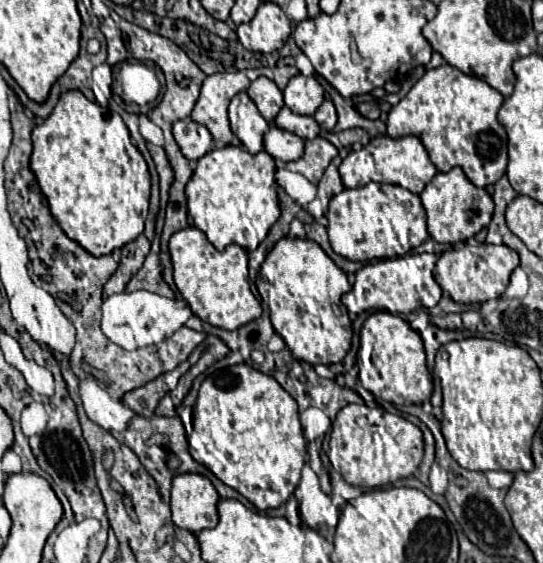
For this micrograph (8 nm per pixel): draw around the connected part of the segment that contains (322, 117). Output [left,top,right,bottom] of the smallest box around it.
[315,100,337,130]

